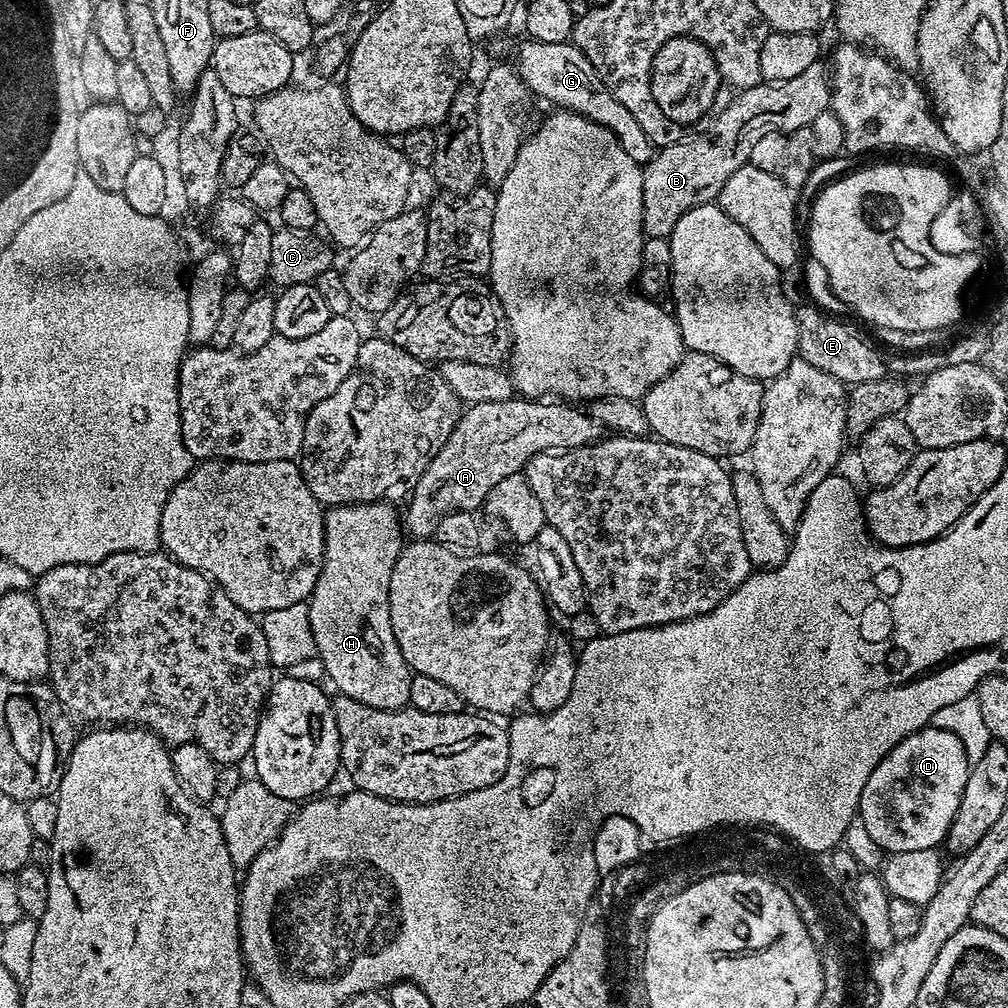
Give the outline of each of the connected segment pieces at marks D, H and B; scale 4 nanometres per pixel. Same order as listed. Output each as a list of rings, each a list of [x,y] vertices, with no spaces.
[[[931,726],[919,728],[914,734],[902,738],[902,742],[898,742],[898,746],[894,746],[894,750],[890,750],[890,754],[886,754],[886,758],[882,758],[882,762],[878,762],[878,766],[874,766],[874,774],[870,774],[870,778],[866,778],[866,786],[862,790],[858,817],[864,821],[867,833],[874,838],[874,842],[885,853],[891,854],[894,852],[905,852],[906,850],[940,848],[947,841],[948,831],[954,822],[954,814],[958,814],[958,802],[960,801],[962,790],[966,790],[966,778],[968,777],[969,767],[970,761],[966,758],[966,750],[962,750],[962,742],[958,742],[958,738],[954,738],[954,734],[950,734],[950,730],[942,730],[941,728],[933,728]]]
[[[373,500],[370,504],[338,504],[329,507],[324,513],[324,565],[320,571],[318,582],[314,586],[312,595],[306,603],[309,606],[310,630],[314,630],[316,655],[324,664],[324,675],[332,679],[335,690],[341,696],[349,696],[371,708],[380,710],[398,710],[409,707],[410,682],[414,675],[409,668],[406,658],[402,658],[402,650],[398,650],[398,642],[394,638],[394,630],[390,626],[390,574],[394,574],[394,562],[398,562],[398,554],[406,543],[406,532],[402,527],[402,516],[395,512],[391,503],[383,500]]]
[[[817,62],[803,74],[798,74],[798,78],[790,78],[790,82],[761,82],[746,90],[736,96],[734,102],[726,106],[726,110],[715,113],[705,132],[697,131],[678,142],[663,145],[656,157],[649,164],[643,165],[642,226],[645,237],[649,241],[667,241],[674,226],[678,226],[678,218],[682,218],[686,210],[713,203],[719,197],[722,186],[726,186],[726,178],[748,163],[750,146],[754,146],[762,134],[787,134],[809,127],[814,118],[818,118],[818,114],[829,111],[831,103],[832,81],[829,69]]]

